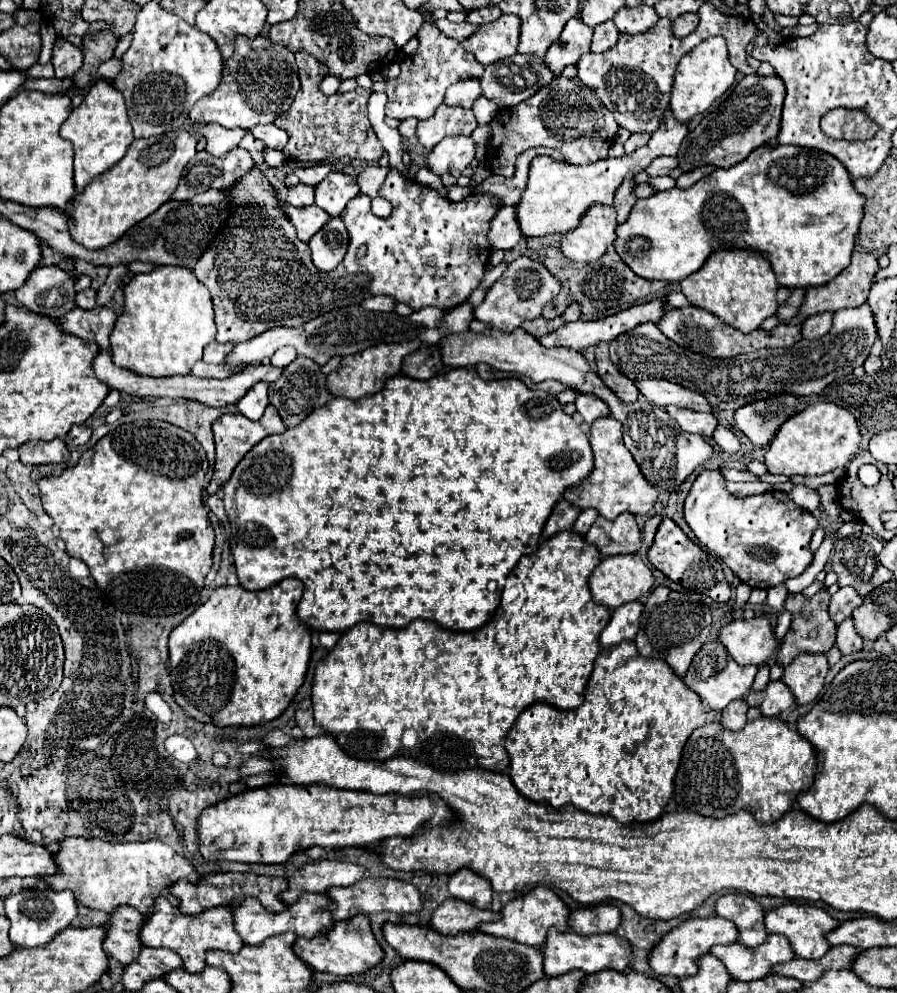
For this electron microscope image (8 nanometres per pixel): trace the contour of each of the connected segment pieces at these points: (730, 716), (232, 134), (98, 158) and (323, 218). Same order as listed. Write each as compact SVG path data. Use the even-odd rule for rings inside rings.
M735 699L735 701L731 701L731 703L723 709L723 719L721 719L721 723L723 723L727 729L731 729L731 731L743 729L743 725L747 723L747 709L749 709L749 705L747 705L745 699Z
M203 125L203 127L195 127L197 133L201 133L203 137L207 137L207 151L211 155L223 155L227 151L231 151L233 147L239 145L239 141L243 139L243 135L247 135L247 129L225 129L219 125Z
M99 79L85 95L83 103L77 109L73 109L73 113L61 125L59 135L71 141L75 147L75 191L81 193L91 179L105 173L119 159L123 159L129 145L133 143L133 131L127 119L123 95L119 95L115 87L111 87L111 81Z
M283 203L283 209L289 215L289 219L293 221L301 241L309 241L319 231L319 227L323 227L331 219L331 215L327 215L327 211L323 211L321 207L315 207L315 205L297 209L297 207L291 207L289 203Z

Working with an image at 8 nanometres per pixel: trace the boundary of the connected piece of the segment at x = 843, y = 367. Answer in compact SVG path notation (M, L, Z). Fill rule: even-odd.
M865 303L855 309L839 309L833 313L833 327L821 339L801 339L793 347L785 349L757 349L741 353L729 359L713 359L693 353L667 339L655 323L641 323L631 331L621 333L609 343L611 361L629 379L667 379L679 383L691 391L705 393L705 399L717 409L743 407L747 403L767 399L771 395L817 395L823 387L849 375L855 367L861 367L871 353L873 341L879 333L871 307Z

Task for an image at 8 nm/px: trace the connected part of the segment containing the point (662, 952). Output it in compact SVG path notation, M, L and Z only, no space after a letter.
M707 917L707 919L685 919L681 925L673 927L671 931L667 931L659 943L651 949L651 957L649 957L649 965L663 975L673 975L673 977L689 977L695 975L697 963L695 959L703 953L709 953L709 949L713 945L725 945L725 943L733 943L737 941L737 929L731 921L721 919L721 917Z

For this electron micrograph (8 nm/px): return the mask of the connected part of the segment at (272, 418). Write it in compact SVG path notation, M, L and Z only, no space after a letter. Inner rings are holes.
M271 405L267 407L267 411L263 413L263 417L261 417L259 421L251 421L251 419L239 415L239 413L227 413L227 415L219 417L219 419L213 423L215 447L217 447L217 465L215 465L215 475L213 475L213 479L215 479L219 485L223 485L223 483L231 477L235 465L243 459L243 455L245 455L251 447L255 447L255 445L257 445L261 439L265 439L267 435L283 433L285 429L287 429L287 427L285 427L283 419L279 417L279 413L275 411L275 407L271 407Z

